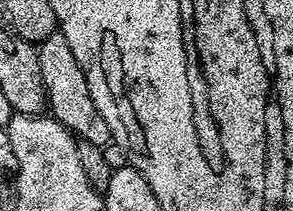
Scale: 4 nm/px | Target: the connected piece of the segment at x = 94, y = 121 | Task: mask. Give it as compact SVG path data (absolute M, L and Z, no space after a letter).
M56 30L49 38L42 40L39 45L39 61L41 62L41 82L45 82L47 108L61 126L71 131L76 140L93 142L93 146L103 149L112 143L113 126L101 118L101 110L97 110L97 102L93 102L93 94L89 94L89 82L85 82L85 70L77 66L77 58L65 34Z

